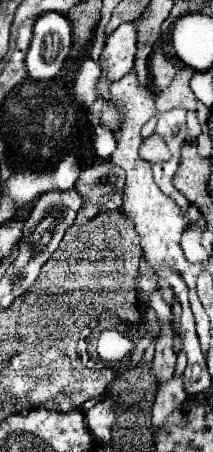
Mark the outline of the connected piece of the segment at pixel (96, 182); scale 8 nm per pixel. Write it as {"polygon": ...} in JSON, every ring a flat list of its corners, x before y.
{"polygon":[[111,161,97,163,85,171,81,171,75,189,83,197,83,209,75,223,87,223,97,213,115,211,123,207,123,187,125,187,125,171]]}

